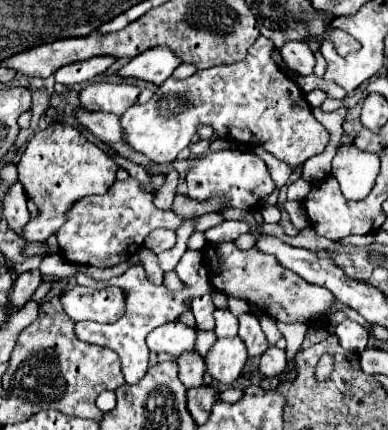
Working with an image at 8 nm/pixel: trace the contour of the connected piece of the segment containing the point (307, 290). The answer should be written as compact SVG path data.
M234 243L206 245L204 265L208 267L210 281L218 291L226 295L230 293L254 303L260 311L270 315L274 321L310 325L318 317L326 315L334 303L334 295L326 287L306 283L294 271L288 271L286 267L282 267L274 255L266 255L256 247L248 251L240 251L234 247Z

